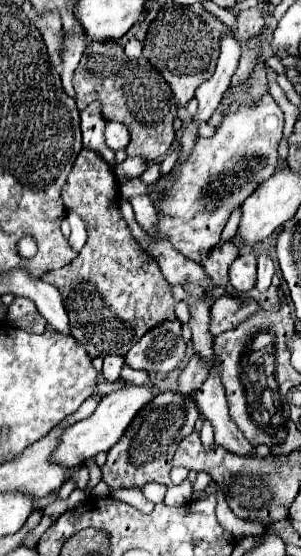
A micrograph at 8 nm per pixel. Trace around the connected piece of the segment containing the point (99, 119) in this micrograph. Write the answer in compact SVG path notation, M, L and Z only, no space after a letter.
M91 103L81 111L81 131L83 131L83 147L99 153L109 165L115 165L115 155L107 147L103 129L105 129L105 119L99 111L99 103Z

